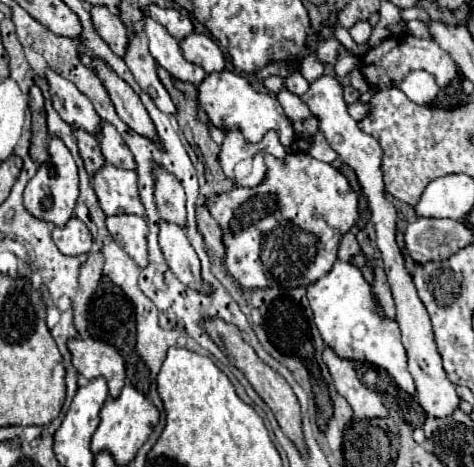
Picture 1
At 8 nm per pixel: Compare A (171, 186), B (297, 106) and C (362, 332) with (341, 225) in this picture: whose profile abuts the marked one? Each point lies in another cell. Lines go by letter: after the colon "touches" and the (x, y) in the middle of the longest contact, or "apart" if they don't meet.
A: apart
B: apart
C: touches (323, 274)

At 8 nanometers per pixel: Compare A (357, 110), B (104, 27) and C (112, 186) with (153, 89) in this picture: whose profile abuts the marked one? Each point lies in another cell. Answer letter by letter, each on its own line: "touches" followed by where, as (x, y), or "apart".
A: apart
B: touches (127, 46)
C: apart

